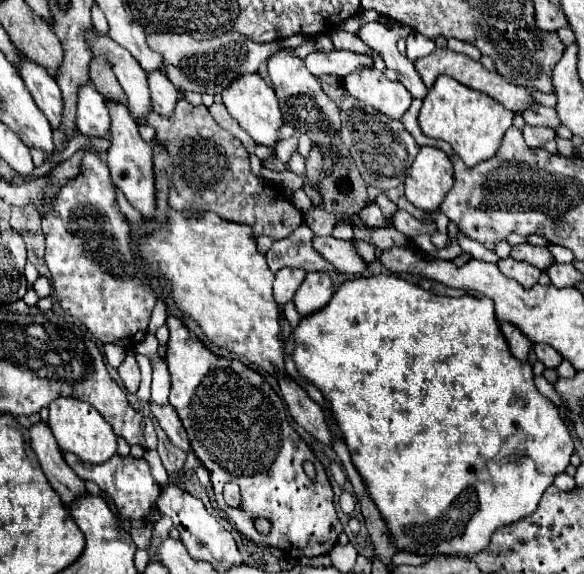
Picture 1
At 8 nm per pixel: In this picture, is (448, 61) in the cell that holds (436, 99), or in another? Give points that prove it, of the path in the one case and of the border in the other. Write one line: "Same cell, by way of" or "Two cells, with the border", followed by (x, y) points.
Two cells, with the border (428, 90), (431, 90), (439, 76), (450, 76), (467, 88), (488, 94), (514, 113)

